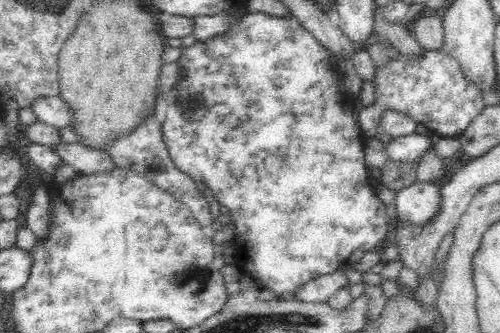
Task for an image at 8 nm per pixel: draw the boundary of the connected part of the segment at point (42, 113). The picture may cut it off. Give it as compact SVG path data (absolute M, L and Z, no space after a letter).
M59 95L39 96L31 104L37 121L52 127L65 128L71 124L71 107Z

